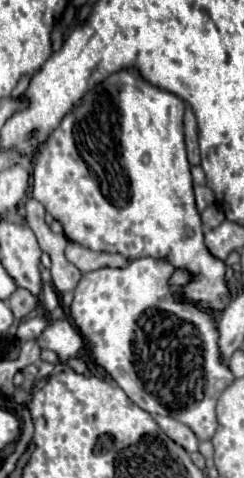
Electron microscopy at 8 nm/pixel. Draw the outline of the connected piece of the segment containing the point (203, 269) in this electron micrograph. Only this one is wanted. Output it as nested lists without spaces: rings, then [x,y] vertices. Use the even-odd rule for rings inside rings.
[[[120,69],[108,75],[82,97],[80,105],[76,105],[42,143],[34,165],[32,197],[64,225],[64,233],[70,241],[92,251],[120,253],[126,259],[168,257],[174,267],[192,273],[192,281],[184,287],[184,299],[204,309],[222,311],[226,307],[224,299],[228,297],[224,283],[226,265],[204,247],[202,221],[196,211],[190,163],[186,159],[182,117],[184,101],[148,83],[138,69]]]

